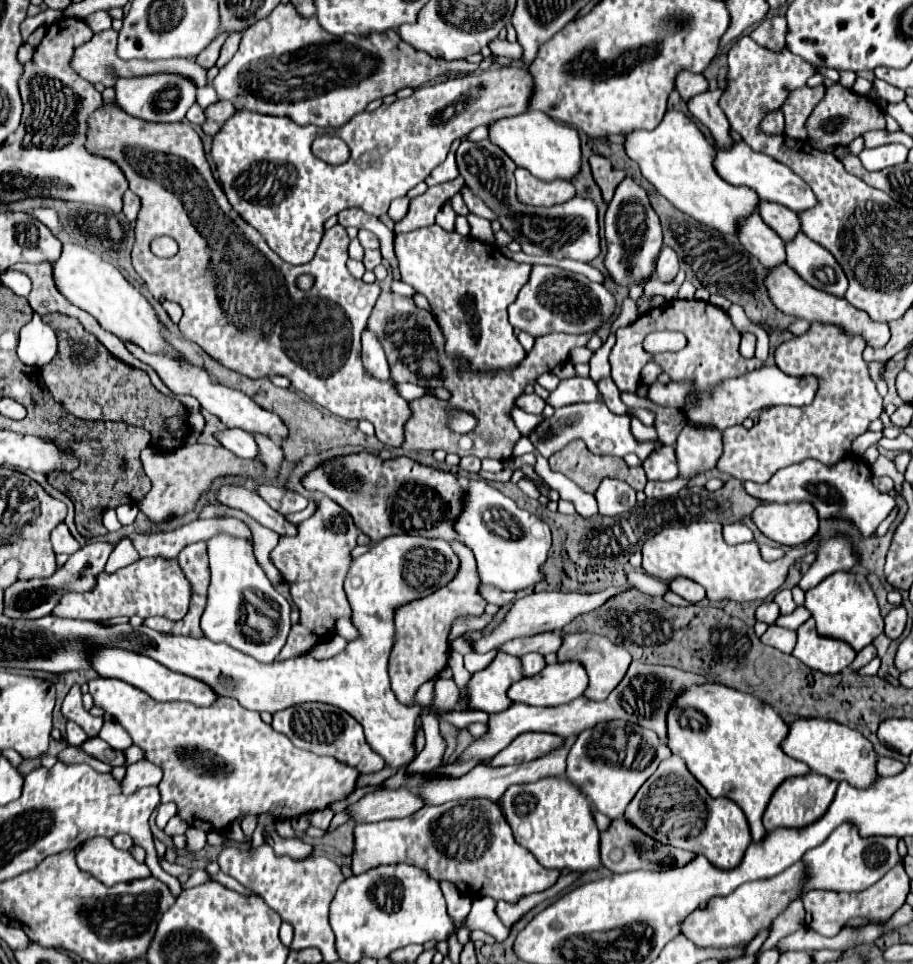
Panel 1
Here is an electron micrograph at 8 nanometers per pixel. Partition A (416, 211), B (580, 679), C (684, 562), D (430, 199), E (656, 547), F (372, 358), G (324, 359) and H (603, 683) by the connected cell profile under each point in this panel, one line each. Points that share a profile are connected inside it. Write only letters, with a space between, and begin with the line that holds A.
A D
B
C E
F
G
H

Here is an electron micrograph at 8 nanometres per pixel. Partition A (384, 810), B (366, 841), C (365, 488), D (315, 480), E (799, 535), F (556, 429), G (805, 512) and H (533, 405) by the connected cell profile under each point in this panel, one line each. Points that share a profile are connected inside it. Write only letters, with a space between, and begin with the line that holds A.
A
B
C D
E G
F
H

